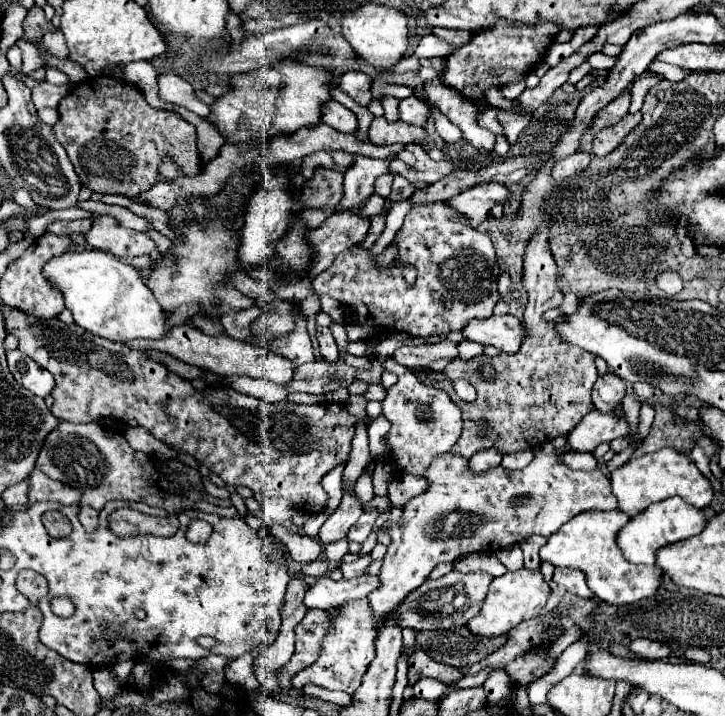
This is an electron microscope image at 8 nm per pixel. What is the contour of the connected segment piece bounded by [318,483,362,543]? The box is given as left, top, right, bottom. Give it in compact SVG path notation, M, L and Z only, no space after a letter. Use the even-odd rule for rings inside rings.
M342 483L342 503L340 507L328 517L328 521L320 527L320 541L322 543L330 543L330 541L338 541L344 539L348 529L358 521L358 517L362 515L362 503L354 491L352 483Z

